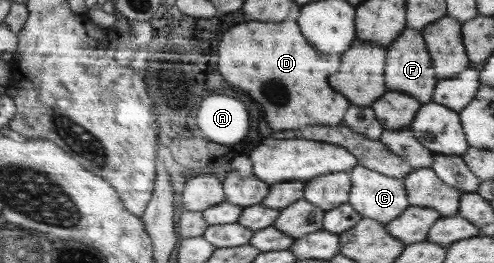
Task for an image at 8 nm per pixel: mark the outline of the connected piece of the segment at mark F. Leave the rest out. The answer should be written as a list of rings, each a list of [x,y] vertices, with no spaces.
[[[406,27],[402,35],[389,47],[386,53],[387,63],[387,89],[395,89],[401,93],[411,93],[411,97],[418,98],[422,103],[429,103],[433,99],[434,89],[438,85],[437,71],[434,69],[433,58],[430,56],[429,47],[420,30]]]

